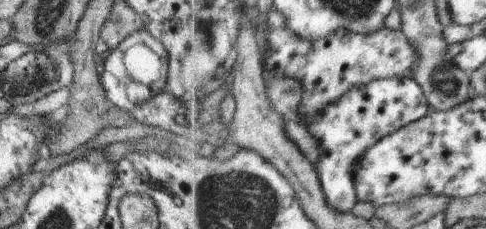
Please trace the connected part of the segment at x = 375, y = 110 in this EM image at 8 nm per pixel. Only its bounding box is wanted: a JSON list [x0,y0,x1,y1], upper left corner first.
[302,79,430,213]

